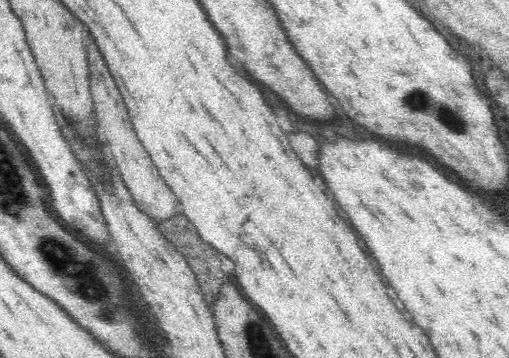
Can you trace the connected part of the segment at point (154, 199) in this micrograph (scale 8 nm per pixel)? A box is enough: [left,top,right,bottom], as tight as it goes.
[86,32,179,221]

